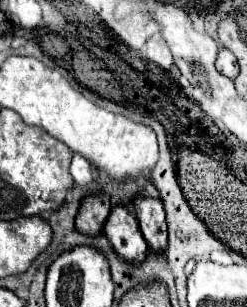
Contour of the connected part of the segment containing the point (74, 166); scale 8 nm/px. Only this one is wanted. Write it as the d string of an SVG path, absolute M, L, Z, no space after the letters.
M75 155L73 157L73 161L71 161L71 175L73 175L73 179L75 179L75 183L77 185L81 185L81 187L89 187L91 183L93 183L93 171L91 171L91 165L89 165L89 161L85 159L85 157L81 157L81 155Z

